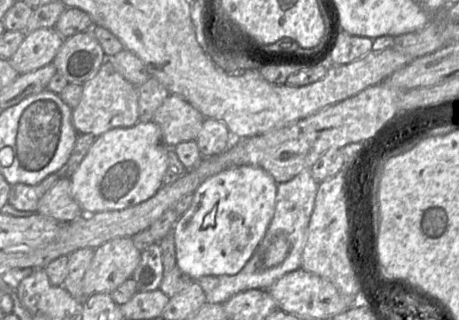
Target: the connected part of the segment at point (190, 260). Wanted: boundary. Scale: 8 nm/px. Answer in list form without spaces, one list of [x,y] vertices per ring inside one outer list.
[[[260,167],[226,169],[205,180],[193,193],[188,210],[173,226],[176,266],[193,281],[203,276],[230,276],[239,273],[255,253],[274,216],[277,183]]]

